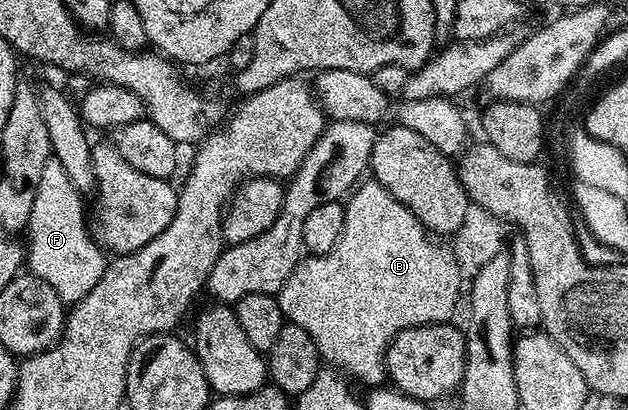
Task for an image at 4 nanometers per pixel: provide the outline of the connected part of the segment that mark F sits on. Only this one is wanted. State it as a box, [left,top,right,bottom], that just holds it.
[27,157,107,304]

